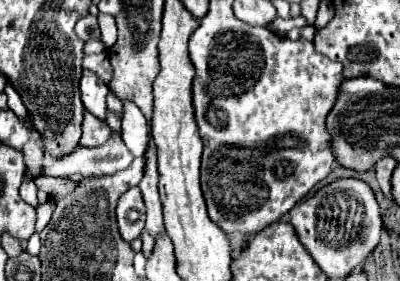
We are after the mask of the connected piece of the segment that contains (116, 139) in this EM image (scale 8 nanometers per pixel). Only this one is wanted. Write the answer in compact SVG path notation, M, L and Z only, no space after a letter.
M108 110L106 112L106 124L112 128L112 138L96 148L86 148L86 146L76 146L76 152L66 154L60 160L46 158L44 162L44 174L50 176L74 176L82 174L82 178L96 178L96 176L106 176L106 174L116 174L118 170L126 170L134 156L130 150L124 146L120 138L120 122L122 116Z

